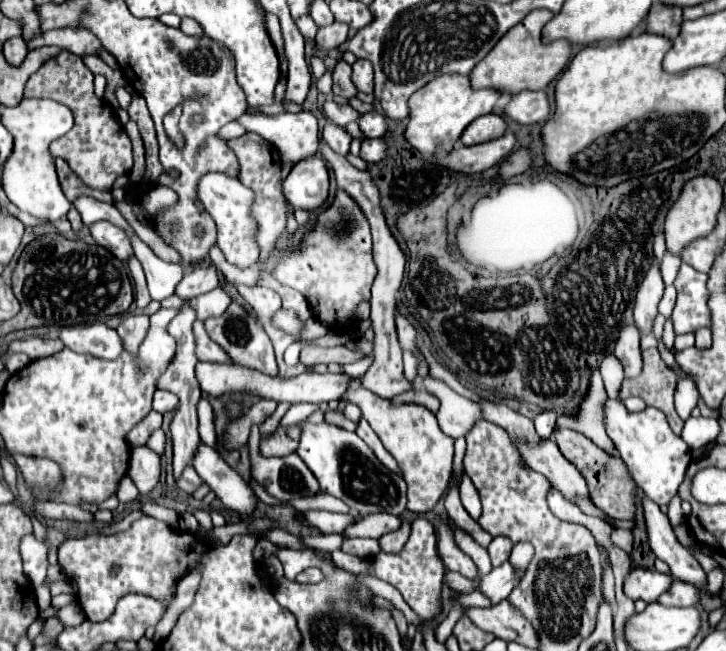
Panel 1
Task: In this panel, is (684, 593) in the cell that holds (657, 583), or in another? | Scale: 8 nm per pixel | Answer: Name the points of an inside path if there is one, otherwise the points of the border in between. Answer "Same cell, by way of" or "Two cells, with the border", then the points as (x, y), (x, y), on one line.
Two cells, with the border (656, 602), (656, 600), (658, 600), (658, 598), (663, 593), (666, 593), (668, 591), (668, 588), (670, 588), (670, 586), (672, 585), (673, 579)

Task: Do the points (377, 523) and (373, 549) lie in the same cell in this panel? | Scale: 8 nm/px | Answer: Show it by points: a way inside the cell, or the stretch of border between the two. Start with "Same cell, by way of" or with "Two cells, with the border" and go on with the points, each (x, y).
Two cells, with the border (344, 537), (364, 537), (378, 539)

